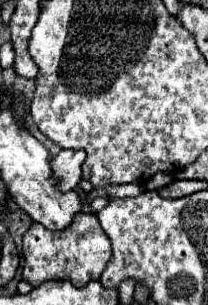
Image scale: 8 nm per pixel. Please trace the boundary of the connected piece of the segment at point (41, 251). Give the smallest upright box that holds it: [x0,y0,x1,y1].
[22,212,112,286]

